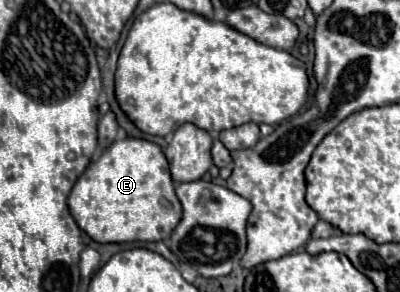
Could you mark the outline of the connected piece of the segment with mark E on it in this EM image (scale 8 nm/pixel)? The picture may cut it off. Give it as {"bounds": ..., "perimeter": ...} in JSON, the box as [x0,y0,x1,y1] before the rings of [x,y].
{"bounds":[68,136,182,242],"perimeter":[[[126,136],[124,140],[112,142],[98,160],[90,162],[90,166],[76,180],[70,196],[68,208],[78,226],[96,242],[154,242],[170,238],[172,230],[182,218],[182,206],[174,194],[174,182],[168,170],[168,160],[162,148],[156,142],[140,140]]]}

